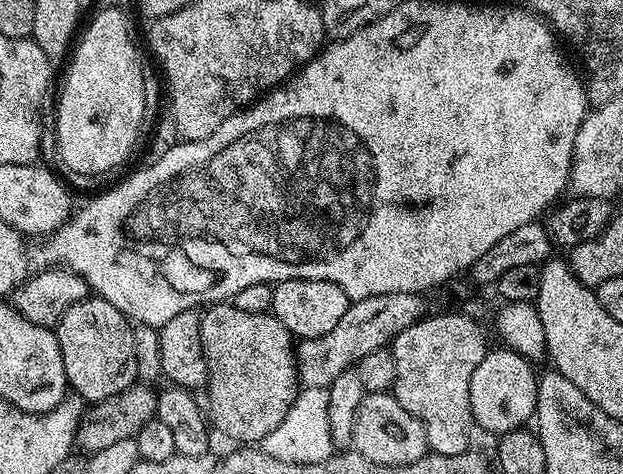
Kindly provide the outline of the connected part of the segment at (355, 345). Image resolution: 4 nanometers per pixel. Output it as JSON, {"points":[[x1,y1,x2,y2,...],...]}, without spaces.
{"points":[[378,294,377,297,354,300,349,309,345,311,345,316,333,325,333,329,322,334,321,337,302,339,298,342,296,363,299,367,300,382,306,387,328,388,343,370,356,366,361,357,365,357,374,349,388,346,402,329,424,318,427,309,422,299,424,298,420,294]]}

